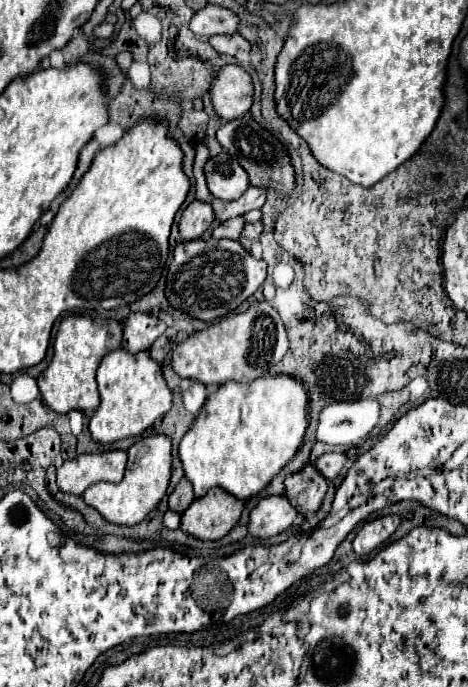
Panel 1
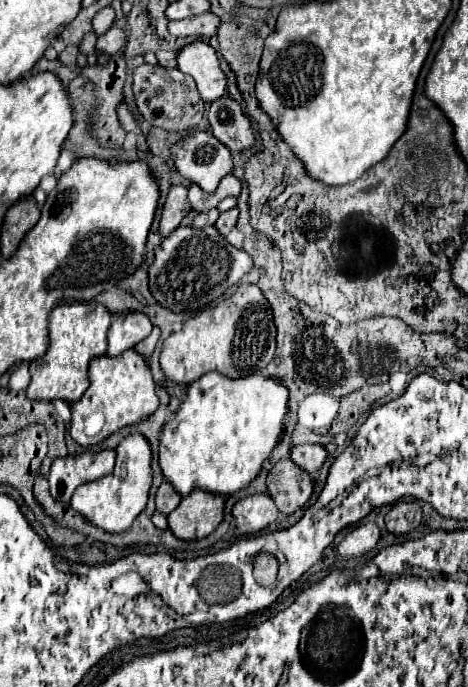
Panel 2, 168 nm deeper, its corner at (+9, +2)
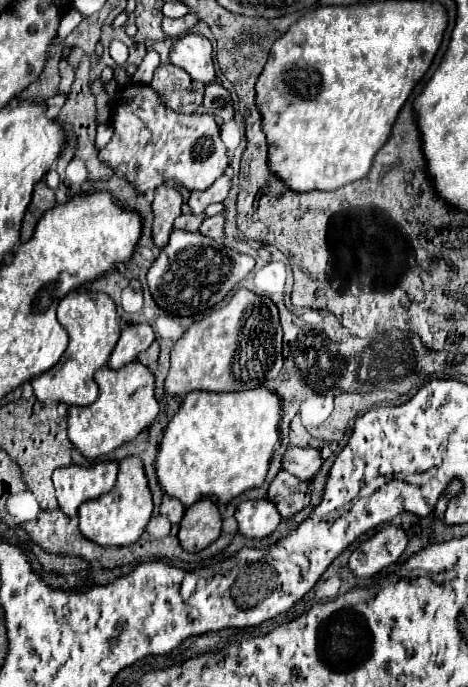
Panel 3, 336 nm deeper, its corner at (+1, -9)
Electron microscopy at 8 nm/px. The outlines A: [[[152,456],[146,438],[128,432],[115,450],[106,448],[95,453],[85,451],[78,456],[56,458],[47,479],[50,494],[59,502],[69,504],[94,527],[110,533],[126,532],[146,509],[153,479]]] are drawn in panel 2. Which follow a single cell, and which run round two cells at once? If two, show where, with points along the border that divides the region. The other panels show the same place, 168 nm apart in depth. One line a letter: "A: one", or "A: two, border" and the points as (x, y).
A: two, border (115, 450), (114, 464), (111, 470), (97, 479), (80, 485), (73, 492), (69, 503)

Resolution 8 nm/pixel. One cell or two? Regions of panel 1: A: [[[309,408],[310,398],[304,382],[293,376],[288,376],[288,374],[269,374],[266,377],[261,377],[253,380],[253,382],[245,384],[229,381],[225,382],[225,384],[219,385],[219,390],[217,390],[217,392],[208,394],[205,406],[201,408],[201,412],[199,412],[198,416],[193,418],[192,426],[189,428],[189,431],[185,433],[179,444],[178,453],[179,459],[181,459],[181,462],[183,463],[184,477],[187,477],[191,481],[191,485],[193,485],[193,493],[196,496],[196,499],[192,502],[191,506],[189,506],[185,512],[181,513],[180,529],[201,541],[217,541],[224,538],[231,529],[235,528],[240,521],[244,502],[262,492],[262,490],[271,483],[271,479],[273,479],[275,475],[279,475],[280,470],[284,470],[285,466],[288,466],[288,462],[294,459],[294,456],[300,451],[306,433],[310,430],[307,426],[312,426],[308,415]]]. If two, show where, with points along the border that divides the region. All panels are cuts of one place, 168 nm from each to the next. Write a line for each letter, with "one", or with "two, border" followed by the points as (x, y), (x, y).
A: two, border (196, 498), (209, 489), (219, 487), (244, 501)

